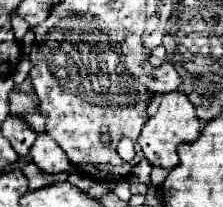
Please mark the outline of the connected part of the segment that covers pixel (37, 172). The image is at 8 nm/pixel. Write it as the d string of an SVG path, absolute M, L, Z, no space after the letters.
M25 163L25 167L23 167L23 173L27 175L27 179L29 179L29 187L31 189L35 189L35 187L43 187L45 183L55 183L57 179L59 179L60 174L49 174L43 173L35 163Z

